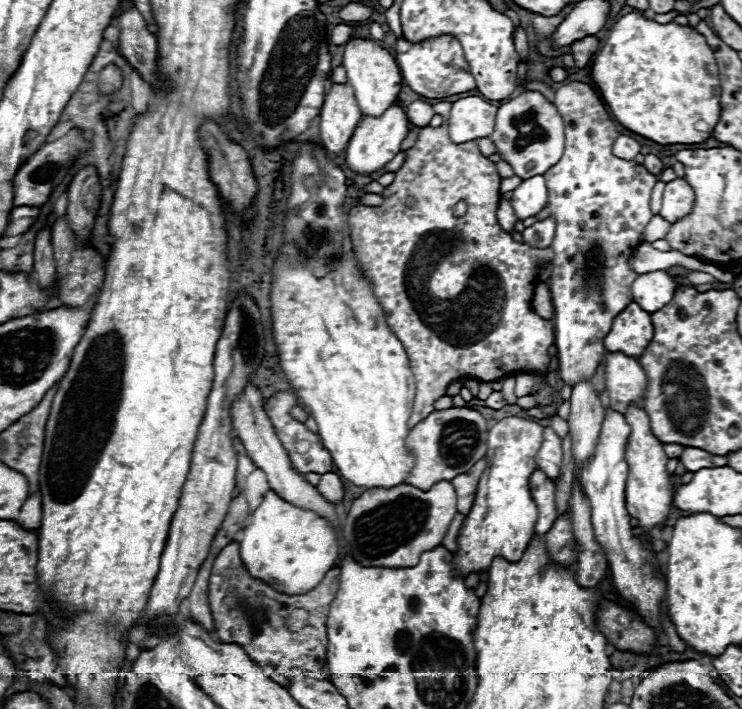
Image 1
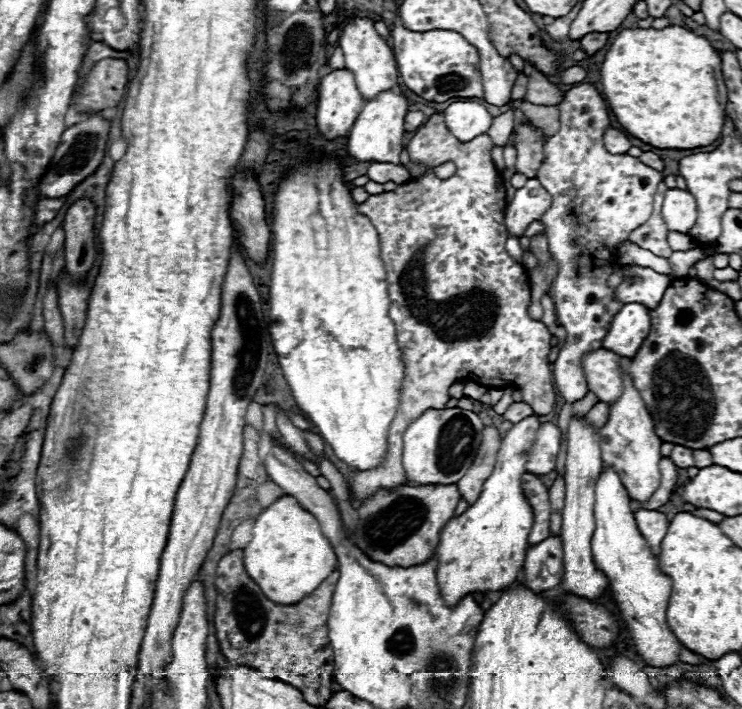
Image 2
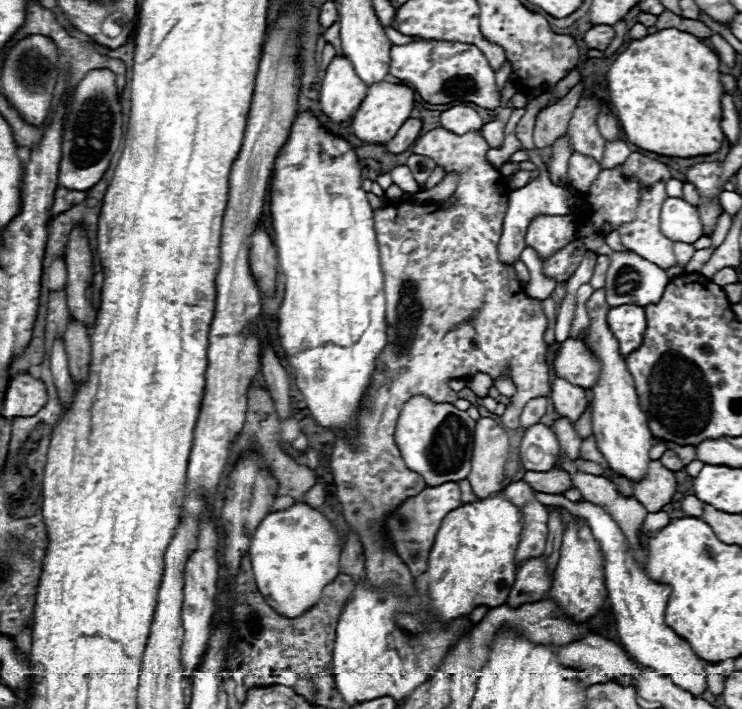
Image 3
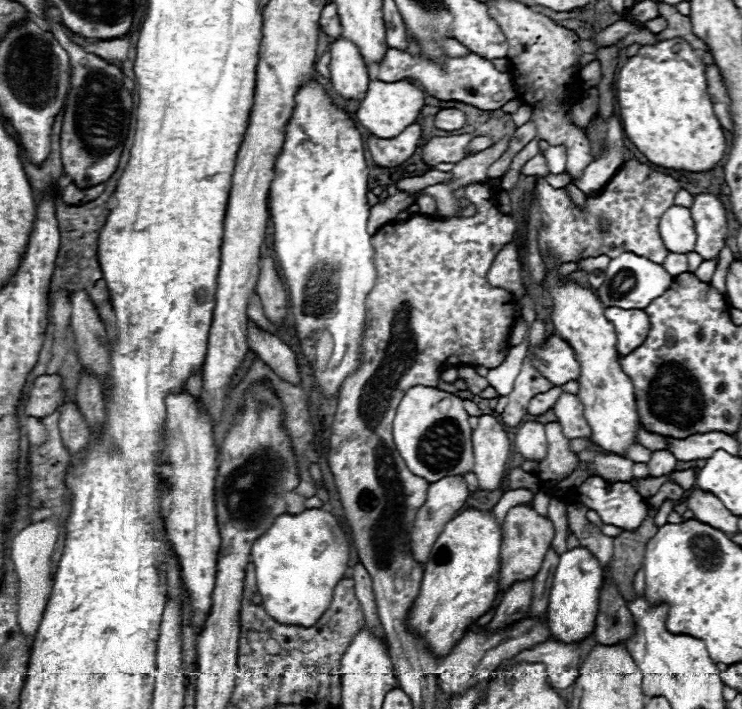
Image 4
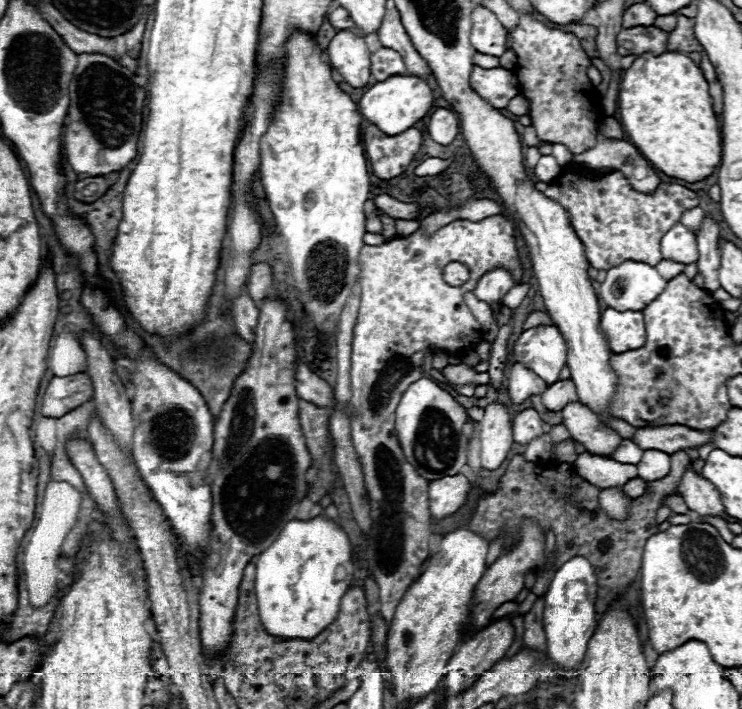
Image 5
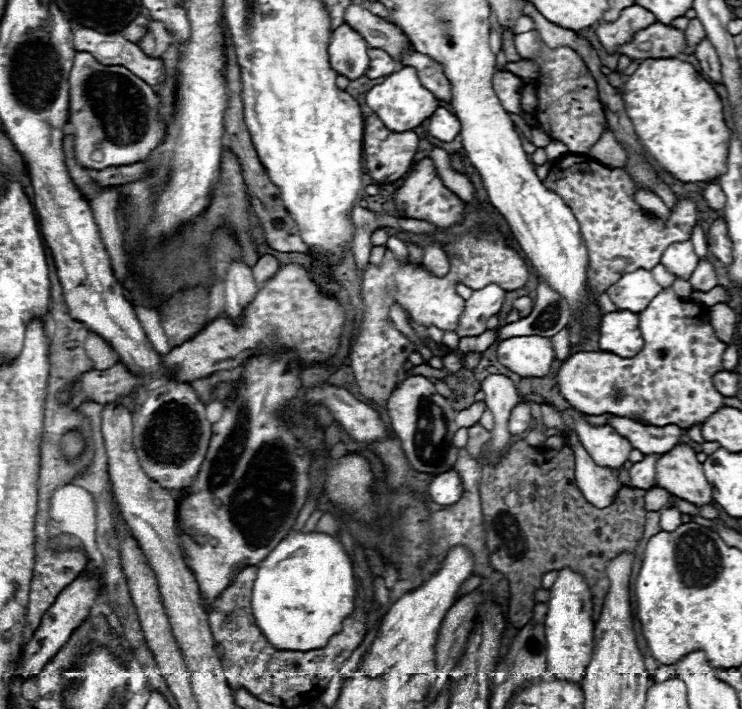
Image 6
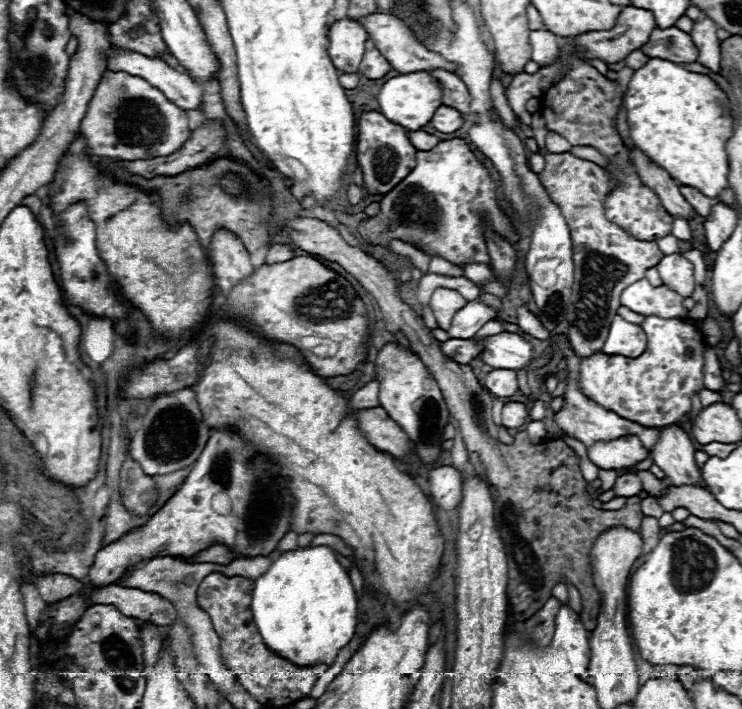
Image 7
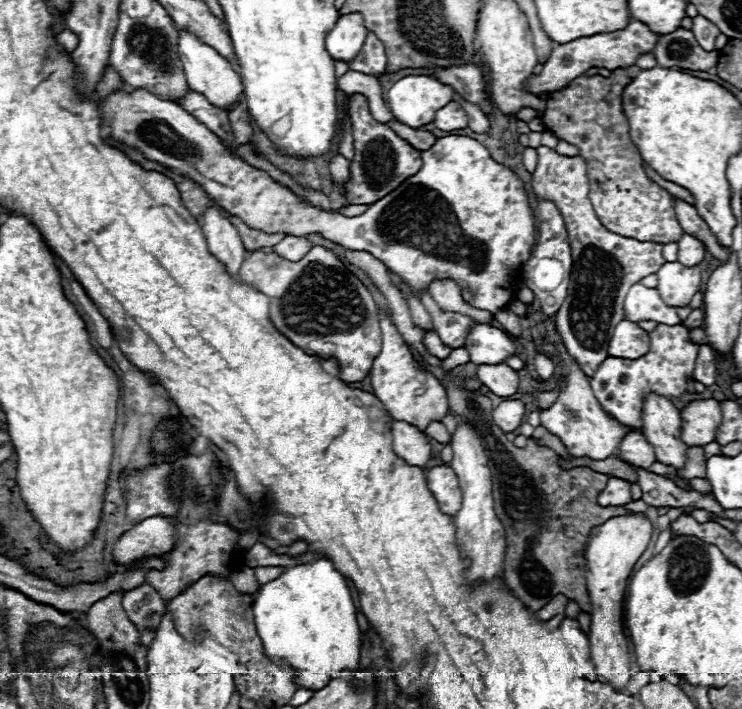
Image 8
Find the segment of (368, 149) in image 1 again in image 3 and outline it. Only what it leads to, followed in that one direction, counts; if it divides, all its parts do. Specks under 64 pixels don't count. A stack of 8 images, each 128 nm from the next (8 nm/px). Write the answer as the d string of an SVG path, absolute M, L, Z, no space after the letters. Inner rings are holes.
M380 82L368 88L368 94L362 102L362 106L356 110L352 120L352 130L356 138L360 138L366 144L388 144L398 128L410 118L410 112L414 108L414 90L402 84L390 84ZM396 166L392 170L392 180L394 180L394 184L398 184L402 188L402 192L408 192L408 194L420 192L418 182L412 178L410 168L406 168L406 166Z

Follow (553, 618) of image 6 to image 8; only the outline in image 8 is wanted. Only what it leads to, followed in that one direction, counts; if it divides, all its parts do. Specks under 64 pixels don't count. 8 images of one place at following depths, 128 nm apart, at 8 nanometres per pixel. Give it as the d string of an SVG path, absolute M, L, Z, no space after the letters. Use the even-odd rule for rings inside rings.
M564 618L558 632L562 634L562 640L564 644L568 646L568 652L572 656L572 660L576 662L576 674L580 678L586 678L590 682L598 682L600 680L600 674L596 672L594 664L592 664L592 658L590 658L590 644L588 644L588 638L586 634L580 630L580 624L572 618Z

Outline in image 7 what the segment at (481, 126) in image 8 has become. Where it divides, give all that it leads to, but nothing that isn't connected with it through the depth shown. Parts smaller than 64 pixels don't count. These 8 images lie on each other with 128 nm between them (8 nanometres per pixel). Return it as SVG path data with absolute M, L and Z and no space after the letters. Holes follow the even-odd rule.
M430 70L428 72L432 78L438 78L438 82L442 84L442 104L444 106L452 106L456 110L460 110L464 116L468 116L468 102L470 102L470 96L468 96L468 90L464 86L464 82L446 72L446 70Z

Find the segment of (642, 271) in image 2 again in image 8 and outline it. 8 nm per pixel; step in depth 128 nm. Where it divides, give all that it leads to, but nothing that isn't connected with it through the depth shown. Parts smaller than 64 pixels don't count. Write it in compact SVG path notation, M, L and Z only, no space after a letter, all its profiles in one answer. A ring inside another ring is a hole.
M640 282L628 290L626 300L624 300L624 312L630 322L654 320L668 326L682 324L676 308L666 306L656 288L646 288Z

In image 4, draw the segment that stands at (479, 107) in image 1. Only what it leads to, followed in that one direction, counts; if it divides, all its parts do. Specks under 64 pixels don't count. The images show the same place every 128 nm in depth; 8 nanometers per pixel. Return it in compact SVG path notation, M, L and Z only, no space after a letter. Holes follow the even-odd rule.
M444 108L434 118L434 126L440 130L448 130L448 132L460 130L464 124L466 124L466 114L458 108Z

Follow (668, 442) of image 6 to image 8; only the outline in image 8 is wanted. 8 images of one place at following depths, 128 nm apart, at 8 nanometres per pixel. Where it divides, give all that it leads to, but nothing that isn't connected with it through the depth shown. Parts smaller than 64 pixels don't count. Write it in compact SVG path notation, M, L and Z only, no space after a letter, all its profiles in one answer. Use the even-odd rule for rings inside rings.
M576 362L570 364L566 390L560 394L560 398L554 402L554 406L550 406L548 410L540 410L540 424L548 432L556 434L566 444L566 448L572 456L588 456L594 460L604 460L604 458L612 456L618 442L628 432L632 432L632 428L622 426L616 418L612 418L610 414L606 414L602 410L602 406L598 404L598 400L594 398L594 394L590 390L588 376L580 370L580 366Z

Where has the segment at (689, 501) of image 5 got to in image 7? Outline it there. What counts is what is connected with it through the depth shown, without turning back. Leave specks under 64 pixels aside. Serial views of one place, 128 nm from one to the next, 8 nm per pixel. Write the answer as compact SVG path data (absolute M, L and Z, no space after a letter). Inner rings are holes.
M672 424L660 430L660 442L650 456L672 486L704 486L694 452L696 448L690 436Z

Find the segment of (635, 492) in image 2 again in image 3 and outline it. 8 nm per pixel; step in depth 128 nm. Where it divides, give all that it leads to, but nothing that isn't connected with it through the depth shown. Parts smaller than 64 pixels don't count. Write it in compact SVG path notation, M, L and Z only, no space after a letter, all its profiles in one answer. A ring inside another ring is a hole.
M604 288L596 290L588 300L590 310L590 336L584 340L592 352L604 362L604 370L600 376L600 382L592 388L594 400L592 400L592 430L598 444L598 450L602 452L608 466L618 472L624 478L630 478L632 482L642 482L648 476L648 464L652 462L650 448L654 446L656 438L650 434L648 418L644 410L640 408L640 400L634 388L632 374L626 368L624 356L618 352L618 342L612 336L606 314L610 306L606 304L606 292Z

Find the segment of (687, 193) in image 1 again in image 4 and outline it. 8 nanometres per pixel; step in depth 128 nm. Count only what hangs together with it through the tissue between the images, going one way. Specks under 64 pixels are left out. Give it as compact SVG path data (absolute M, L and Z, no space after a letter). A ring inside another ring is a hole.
M676 204L670 206L670 210L666 210L666 214L660 218L660 236L670 252L694 250L696 232L690 210Z

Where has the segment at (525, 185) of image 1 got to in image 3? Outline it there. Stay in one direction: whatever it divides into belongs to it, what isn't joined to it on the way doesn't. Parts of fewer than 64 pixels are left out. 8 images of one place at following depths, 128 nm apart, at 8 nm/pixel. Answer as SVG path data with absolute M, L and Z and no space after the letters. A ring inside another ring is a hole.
M540 174L536 176L532 182L528 182L524 188L520 190L512 190L508 194L508 210L504 216L504 228L502 228L502 238L498 244L498 254L500 260L506 264L514 264L514 260L520 258L520 252L524 250L524 236L528 226L532 224L532 220L538 214L548 214L548 216L568 216L572 214L572 206L574 206L576 198L562 186L556 186L548 174Z

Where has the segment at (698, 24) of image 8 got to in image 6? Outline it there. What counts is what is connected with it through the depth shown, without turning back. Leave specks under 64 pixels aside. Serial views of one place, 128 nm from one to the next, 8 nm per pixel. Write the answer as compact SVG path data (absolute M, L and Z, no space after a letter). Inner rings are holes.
M704 38L696 50L694 50L694 56L698 58L700 62L700 68L702 72L716 84L722 84L722 72L720 72L720 60L718 60L718 54L714 50L714 46L710 44L708 38Z

